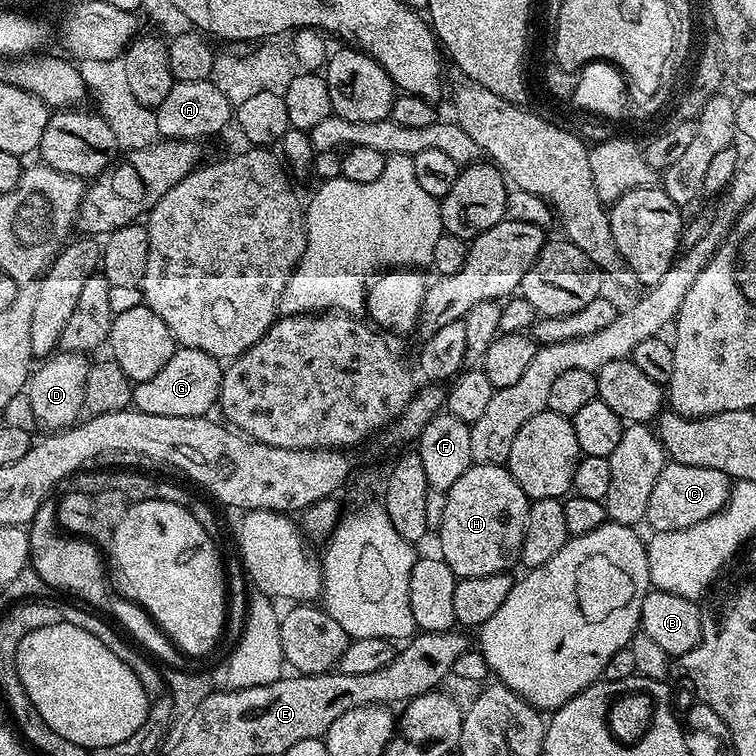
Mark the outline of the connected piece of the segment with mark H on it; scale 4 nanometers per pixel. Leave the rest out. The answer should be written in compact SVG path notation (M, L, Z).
M473 464L450 486L446 493L446 510L440 519L438 535L440 535L439 559L450 566L452 573L459 579L486 578L490 574L508 572L511 564L516 564L520 559L523 538L527 532L526 518L528 517L528 496L514 482L507 467L502 464Z

